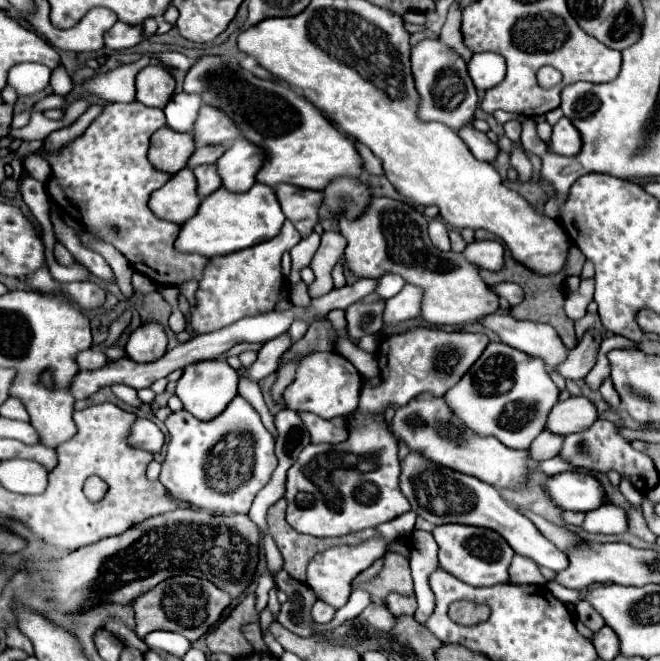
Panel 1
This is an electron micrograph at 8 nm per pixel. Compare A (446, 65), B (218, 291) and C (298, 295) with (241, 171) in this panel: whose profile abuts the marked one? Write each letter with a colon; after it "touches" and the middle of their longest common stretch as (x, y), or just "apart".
A: apart
B: apart
C: apart

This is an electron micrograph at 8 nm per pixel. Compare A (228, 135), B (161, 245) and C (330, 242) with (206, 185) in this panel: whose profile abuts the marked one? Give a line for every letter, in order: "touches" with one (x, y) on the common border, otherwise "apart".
A: apart
B: apart
C: apart

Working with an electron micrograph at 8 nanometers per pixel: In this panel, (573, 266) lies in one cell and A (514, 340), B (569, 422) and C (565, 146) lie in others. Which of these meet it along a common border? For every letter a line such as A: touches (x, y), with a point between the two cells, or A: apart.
A: touches (544, 323)
B: apart
C: apart

